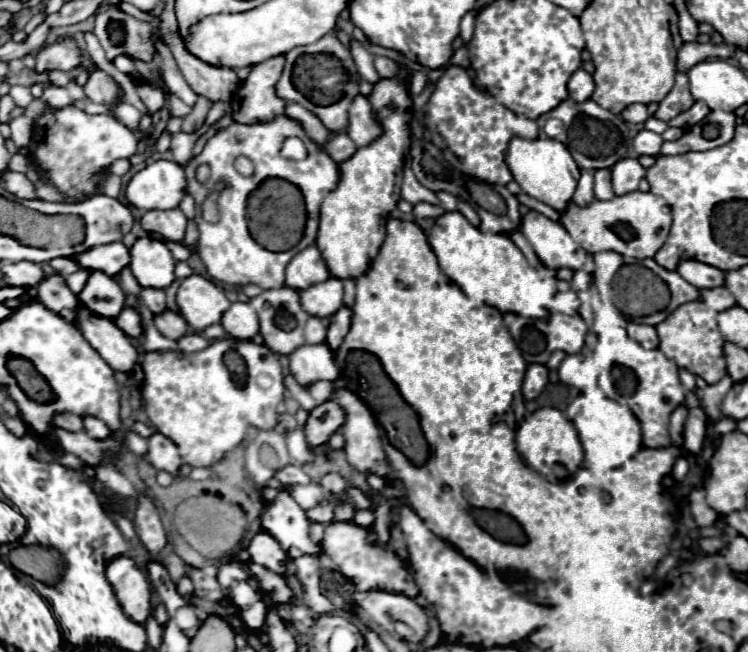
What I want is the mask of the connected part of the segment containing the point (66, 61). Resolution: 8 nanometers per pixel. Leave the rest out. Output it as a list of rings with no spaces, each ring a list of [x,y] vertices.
[[[65,38],[37,54],[35,70],[63,70],[69,72],[83,62],[83,56],[73,38]]]

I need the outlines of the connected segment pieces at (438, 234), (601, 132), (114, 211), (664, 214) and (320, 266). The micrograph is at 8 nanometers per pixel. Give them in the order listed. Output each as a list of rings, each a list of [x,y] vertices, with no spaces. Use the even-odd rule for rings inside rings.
[[[453,210],[435,218],[427,240],[445,276],[467,296],[497,306],[501,312],[513,312],[525,318],[545,318],[549,314],[549,300],[557,292],[555,280],[543,280],[509,236],[481,232],[461,212]]]
[[[567,98],[565,102],[561,102],[555,110],[551,110],[549,114],[543,114],[537,124],[543,132],[543,126],[549,118],[557,118],[563,122],[565,130],[557,136],[559,142],[563,142],[571,156],[575,158],[575,162],[579,164],[579,168],[583,170],[601,170],[601,168],[611,168],[613,162],[621,160],[621,154],[623,154],[623,148],[625,148],[625,140],[629,136],[627,132],[627,124],[621,116],[617,114],[611,114],[607,110],[603,110],[601,106],[597,106],[597,102],[593,100],[585,100],[585,102],[573,102],[571,98]]]
[[[97,194],[93,198],[87,198],[85,202],[65,204],[65,214],[81,216],[87,228],[81,248],[73,248],[73,252],[61,250],[61,254],[65,256],[73,256],[73,254],[91,250],[95,246],[117,242],[127,232],[131,232],[133,222],[135,222],[131,210],[125,204],[105,194]]]
[[[631,192],[625,196],[615,196],[607,202],[601,200],[593,200],[589,206],[579,208],[575,204],[569,206],[569,210],[565,210],[565,214],[561,214],[561,226],[565,226],[569,230],[569,234],[589,252],[589,250],[613,250],[617,254],[625,254],[625,256],[633,256],[633,258],[649,258],[655,256],[657,250],[663,246],[669,228],[671,228],[671,210],[669,206],[661,206],[657,202],[657,198],[651,192]],[[617,224],[629,224],[629,228],[633,228],[635,236],[633,240],[623,240],[617,232],[615,226]]]
[[[315,244],[307,246],[299,254],[293,256],[293,260],[287,266],[285,272],[285,284],[293,286],[295,290],[305,290],[305,286],[313,286],[317,282],[323,282],[329,278],[329,268]]]

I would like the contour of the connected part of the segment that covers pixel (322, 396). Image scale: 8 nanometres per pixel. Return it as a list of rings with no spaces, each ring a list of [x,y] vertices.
[[[313,382],[313,384],[309,384],[307,386],[307,390],[309,390],[309,394],[317,400],[317,402],[325,402],[325,400],[329,400],[331,396],[333,396],[333,384],[331,382]]]

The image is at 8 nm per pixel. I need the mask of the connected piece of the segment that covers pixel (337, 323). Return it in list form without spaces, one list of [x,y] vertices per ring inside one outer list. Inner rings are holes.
[[[341,306],[337,310],[337,314],[333,314],[331,320],[329,320],[327,342],[329,342],[329,346],[333,346],[333,350],[339,348],[339,344],[345,338],[345,334],[349,332],[349,326],[351,326],[351,310],[347,306]]]

